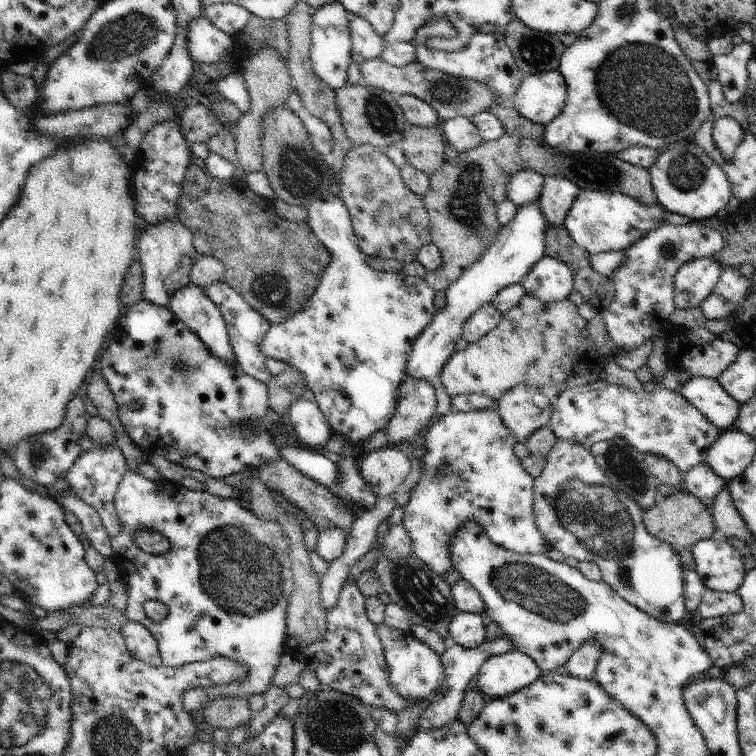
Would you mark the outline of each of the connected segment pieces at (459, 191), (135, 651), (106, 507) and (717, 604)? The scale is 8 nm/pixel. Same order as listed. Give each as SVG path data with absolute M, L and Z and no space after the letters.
M505 132L501 137L498 137L498 140L482 141L476 148L468 150L468 152L460 152L450 160L446 159L444 164L429 176L428 192L422 198L428 216L430 216L430 238L442 254L442 266L436 272L427 271L424 278L426 284L434 292L446 290L494 244L503 227L496 218L498 206L507 199L506 186L510 184L510 178L522 170L534 170L543 177L562 176L562 178L568 178L580 190L622 192L636 198L640 204L646 204L646 206L659 204L652 186L650 171L647 168L634 166L615 154L563 152L541 141L522 138L519 134L509 135Z
M127 621L119 631L134 658L138 658L154 668L163 664L160 646L158 646L156 638L143 624Z
M93 444L91 449L80 452L76 462L63 475L63 478L68 481L68 488L74 490L74 494L80 500L84 500L90 508L98 512L111 539L120 534L120 519L115 511L114 496L126 471L128 471L128 464L118 447L102 448L98 444Z
M706 589L697 610L702 619L734 616L742 612L743 600L738 591L725 593Z

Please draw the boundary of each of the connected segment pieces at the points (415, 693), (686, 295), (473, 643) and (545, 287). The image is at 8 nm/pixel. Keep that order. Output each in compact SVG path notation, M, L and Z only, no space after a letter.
M382 623L377 625L376 634L381 640L386 666L390 670L390 686L402 698L426 699L440 688L440 684L444 682L444 666L440 660L441 656L427 644L418 640L411 630L400 632Z
M700 257L680 267L674 276L674 302L678 310L700 308L716 288L722 267L714 257Z
M458 612L449 626L449 636L464 648L476 648L486 640L486 619L481 614Z
M544 255L521 282L528 295L542 302L568 299L574 289L572 272L566 264Z

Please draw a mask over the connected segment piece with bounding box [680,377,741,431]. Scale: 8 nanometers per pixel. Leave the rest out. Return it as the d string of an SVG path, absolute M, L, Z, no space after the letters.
M693 377L681 386L680 394L718 430L734 428L740 416L741 405L722 388L718 379Z

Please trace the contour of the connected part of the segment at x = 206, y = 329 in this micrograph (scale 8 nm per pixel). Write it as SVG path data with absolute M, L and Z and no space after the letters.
M188 282L172 296L169 309L199 335L214 356L226 360L226 364L234 368L239 368L219 306L208 298L205 289Z

